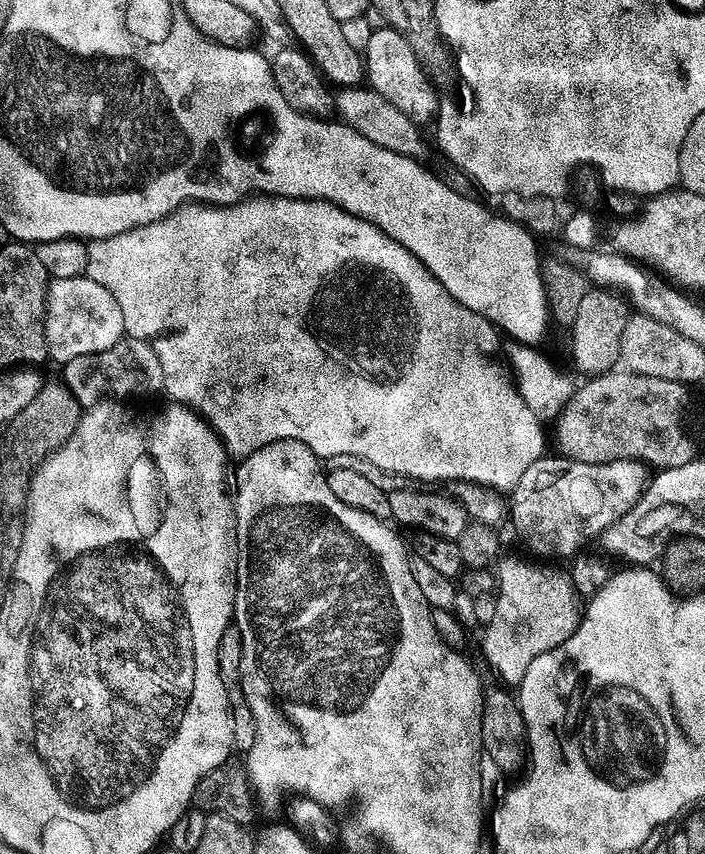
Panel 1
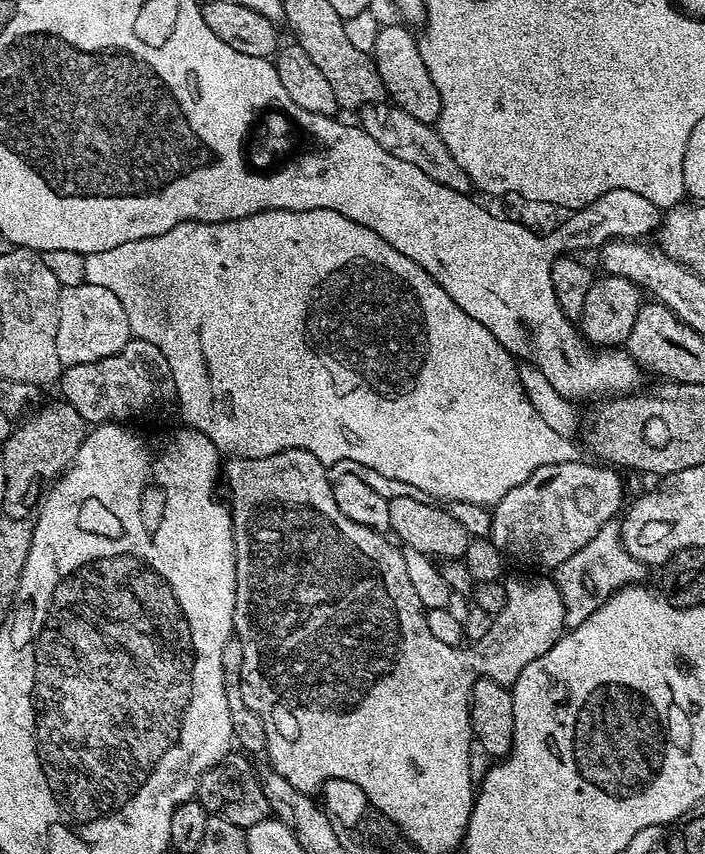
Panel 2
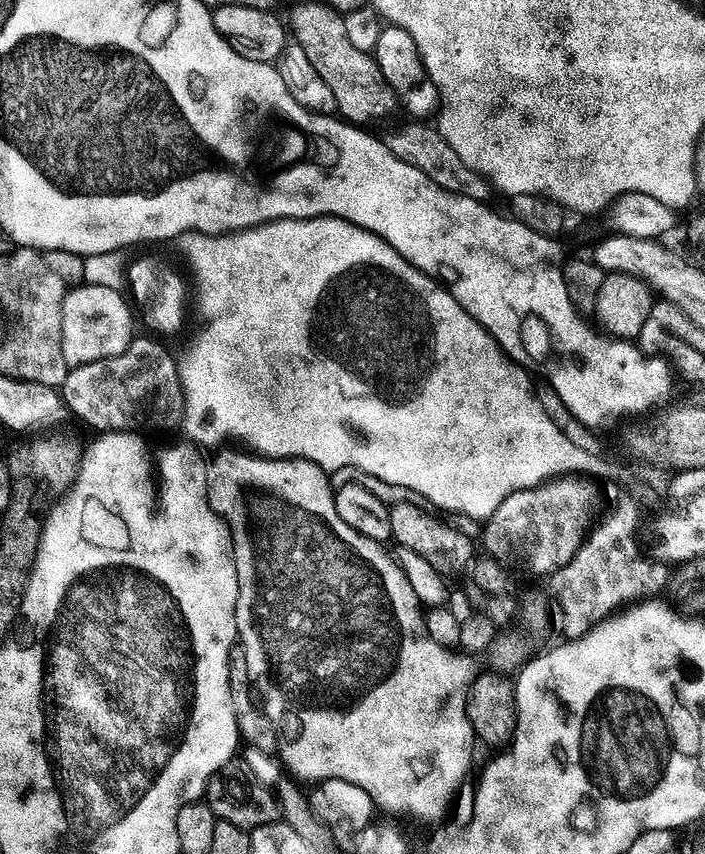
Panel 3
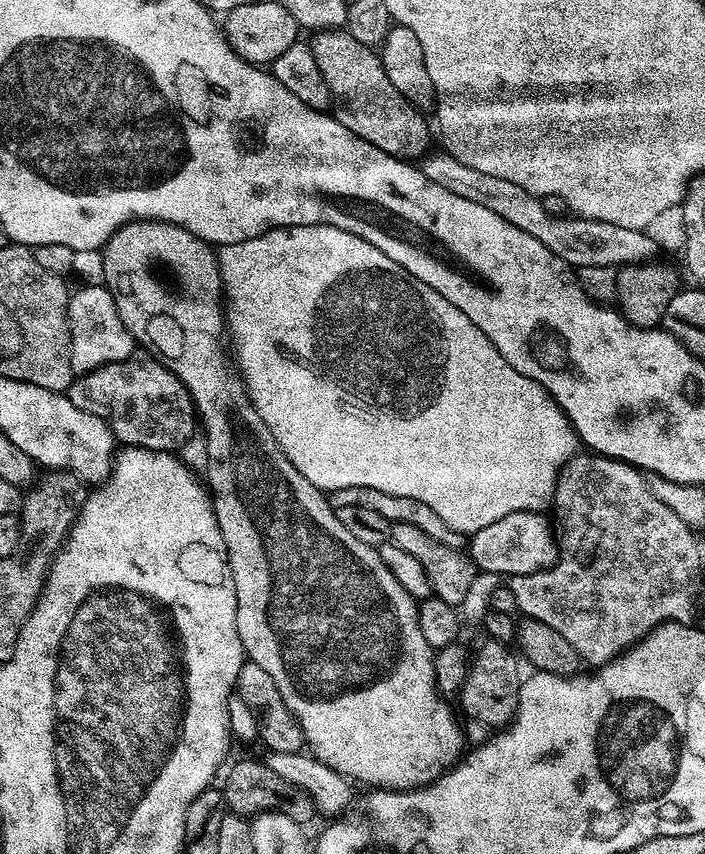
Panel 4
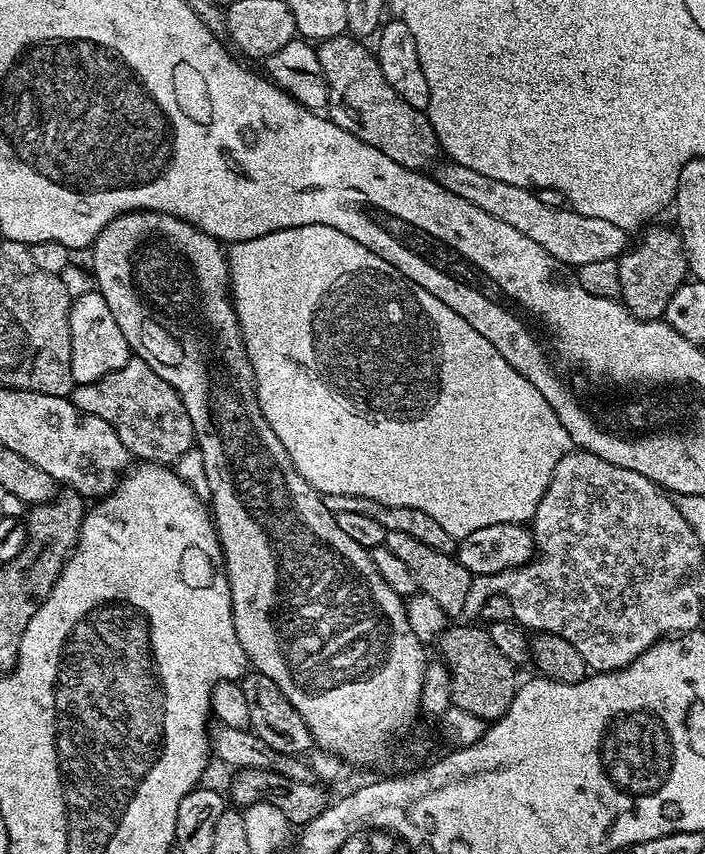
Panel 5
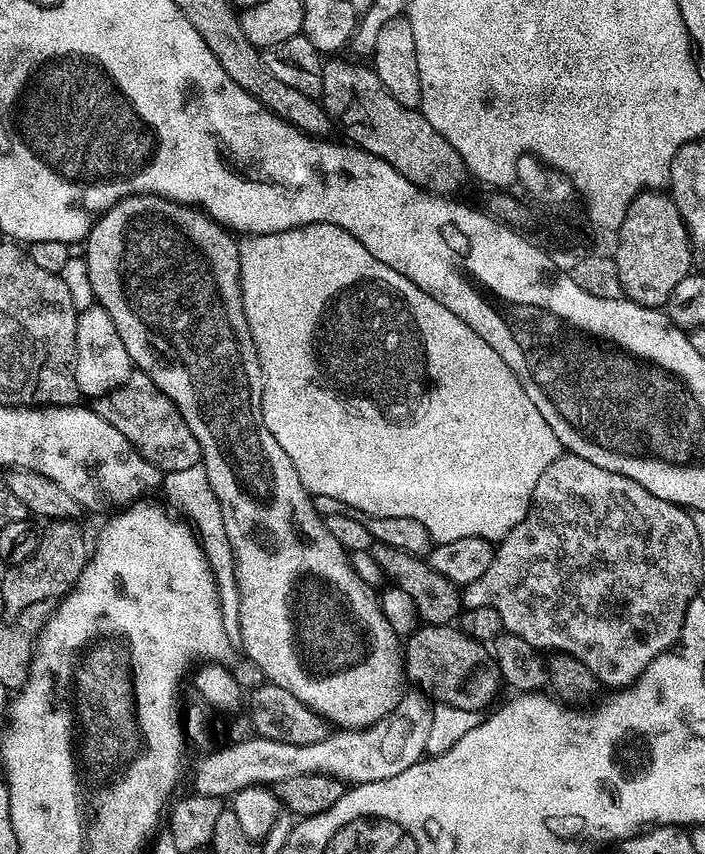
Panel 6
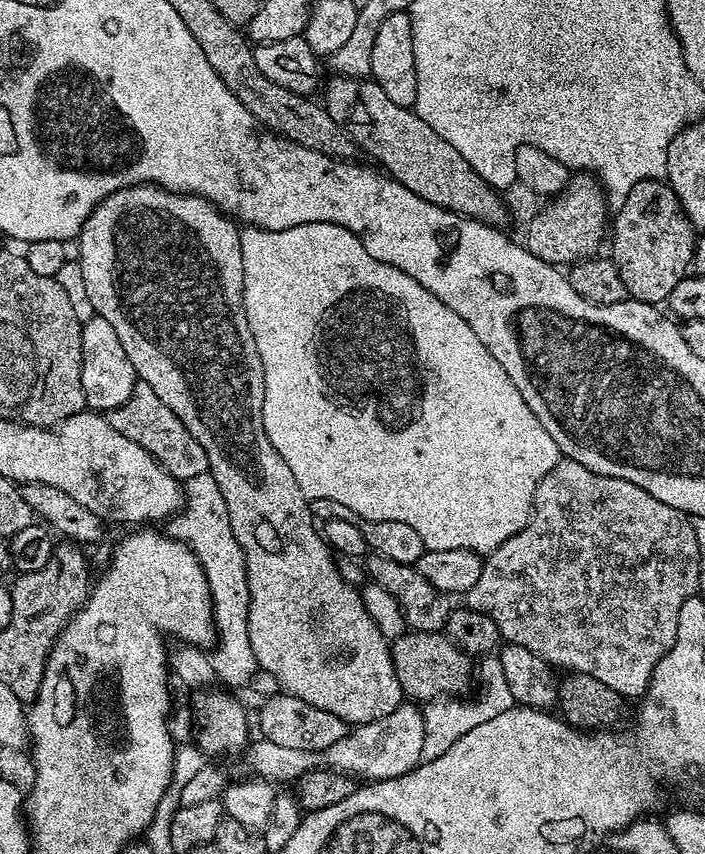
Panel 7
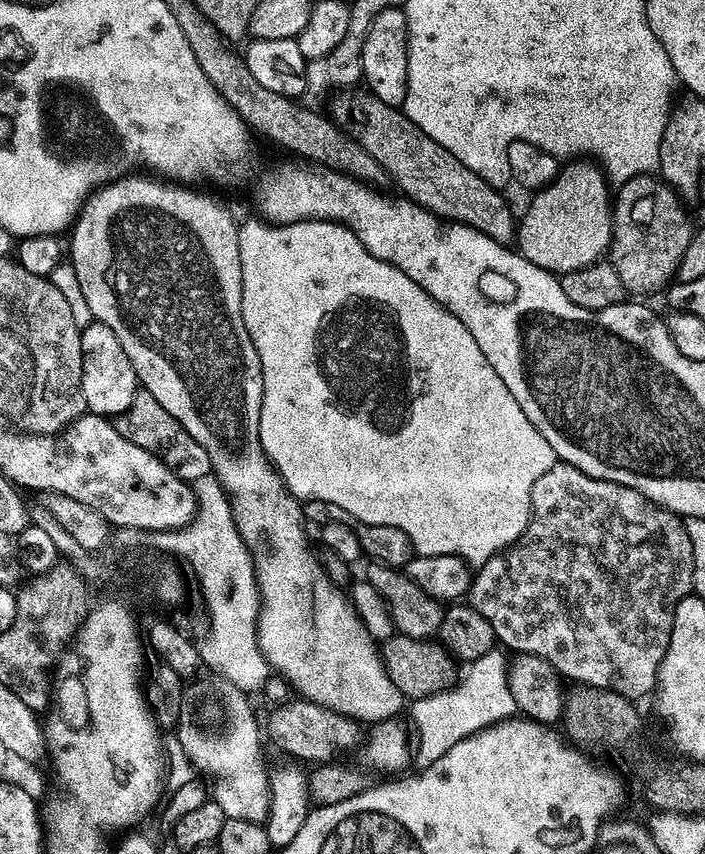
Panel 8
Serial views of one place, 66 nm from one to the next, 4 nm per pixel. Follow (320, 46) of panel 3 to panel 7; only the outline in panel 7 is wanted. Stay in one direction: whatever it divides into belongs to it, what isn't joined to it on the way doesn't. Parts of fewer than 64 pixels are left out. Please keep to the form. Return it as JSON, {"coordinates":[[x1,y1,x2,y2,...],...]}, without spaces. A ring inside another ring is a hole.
{"coordinates":[[333,75,333,80,329,82,328,89,324,92,322,103,324,109,334,118,337,126,352,139,353,145,364,152,369,152,375,163,379,165,385,173,391,175,406,190,418,194,418,198,426,198,434,206,442,206,451,212,459,212,461,216,469,216,472,220,480,220,484,224,493,226,504,226,508,220,508,212,504,209,504,204,499,200,497,189,491,188,488,183,446,142,446,138,438,138,422,118,418,118,412,108,399,108,386,98,382,91,382,86,378,86,371,78,361,78,358,76]]}

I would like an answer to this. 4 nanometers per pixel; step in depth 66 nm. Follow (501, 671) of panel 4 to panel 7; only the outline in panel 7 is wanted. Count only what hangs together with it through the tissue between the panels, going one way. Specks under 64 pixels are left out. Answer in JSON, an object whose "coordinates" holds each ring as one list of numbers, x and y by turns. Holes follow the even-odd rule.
{"coordinates":[[415,630,405,631,404,635,391,641,392,661,400,688,404,691,405,697,416,702,431,702,440,697,456,698,468,688,468,683,474,680,474,660,464,649,459,648,453,640,449,640,443,631,439,632,418,632]]}

